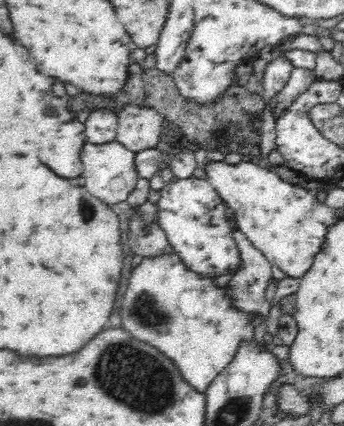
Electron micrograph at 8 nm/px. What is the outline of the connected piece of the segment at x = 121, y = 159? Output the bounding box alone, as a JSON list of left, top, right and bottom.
[81,139,139,204]

